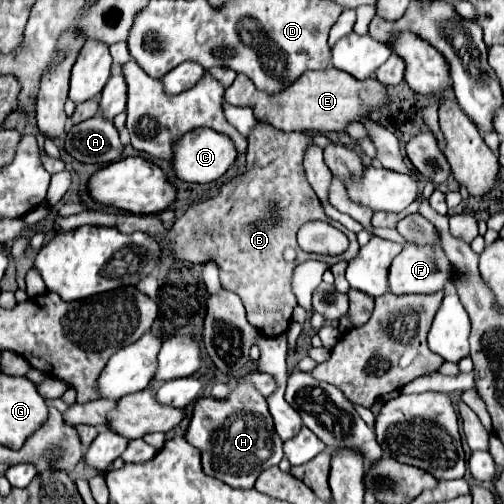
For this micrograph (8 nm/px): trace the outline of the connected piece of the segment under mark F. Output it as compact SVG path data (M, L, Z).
M407 244L401 254L395 256L391 268L389 268L389 292L401 296L401 294L433 294L437 290L443 290L445 284L453 284L451 266L445 258L445 254L437 254L437 250L425 250L421 246Z

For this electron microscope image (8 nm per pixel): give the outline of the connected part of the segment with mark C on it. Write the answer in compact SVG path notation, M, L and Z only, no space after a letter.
M197 128L181 138L181 142L175 146L175 158L173 158L173 168L177 178L185 182L213 182L219 176L223 176L237 160L237 148L233 140L225 134L219 134L209 128Z

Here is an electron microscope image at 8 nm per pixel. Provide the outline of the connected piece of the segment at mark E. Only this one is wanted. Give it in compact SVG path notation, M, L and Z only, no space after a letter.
M325 68L317 72L301 74L293 86L289 84L279 94L259 90L245 74L237 74L235 82L225 90L225 98L233 106L249 106L257 120L267 122L285 132L343 132L351 120L359 120L373 108L387 102L385 86L375 78L357 80L337 68Z

